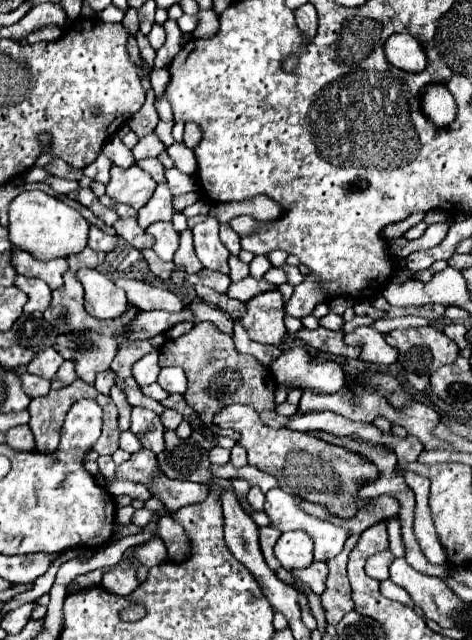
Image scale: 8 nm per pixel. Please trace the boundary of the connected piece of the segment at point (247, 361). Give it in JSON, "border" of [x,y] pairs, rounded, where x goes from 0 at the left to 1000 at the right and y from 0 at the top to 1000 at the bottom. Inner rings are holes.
{"border":[[[415,505],[415,511],[377,527],[377,530],[356,530],[339,542],[339,573],[386,573],[394,589],[398,589],[398,608],[390,614],[390,623],[411,642],[424,645],[432,664],[441,664],[453,677],[466,670],[453,664],[453,648],[492,633],[492,630],[513,630],[530,633],[547,642],[555,661],[568,667],[606,667],[610,652],[597,652],[581,642],[581,611],[585,611],[585,595],[576,583],[555,573],[538,558],[504,552],[496,542],[496,530],[466,514],[453,514],[445,505]]]}

